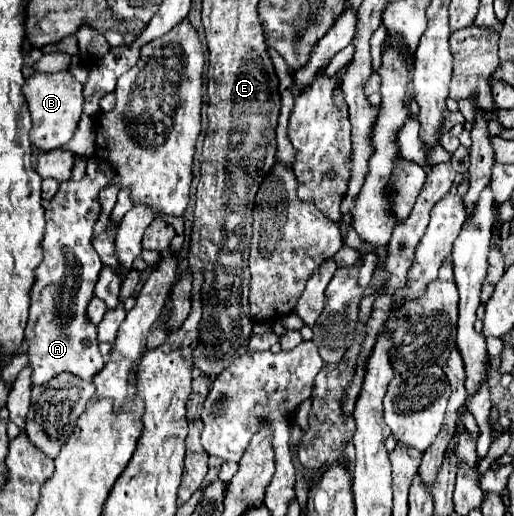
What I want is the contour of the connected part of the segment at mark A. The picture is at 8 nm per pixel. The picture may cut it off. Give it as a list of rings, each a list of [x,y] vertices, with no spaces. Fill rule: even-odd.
[[[89,154],[85,178],[79,182],[59,182],[57,194],[51,200],[43,200],[47,222],[57,226],[57,234],[53,238],[55,242],[41,242],[43,262],[35,270],[35,282],[31,288],[31,310],[25,328],[25,342],[29,346],[27,366],[33,368],[31,386],[45,384],[61,372],[69,372],[81,380],[91,380],[105,364],[97,348],[97,326],[93,326],[93,322],[87,318],[87,306],[93,298],[93,286],[99,270],[103,268],[101,258],[91,244],[91,232],[101,210],[99,192],[111,178],[111,168]]]

